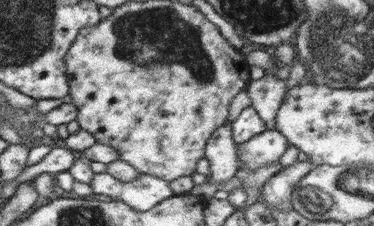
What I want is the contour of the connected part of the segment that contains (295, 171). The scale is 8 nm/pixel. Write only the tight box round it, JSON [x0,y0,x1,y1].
[262,160,314,210]

